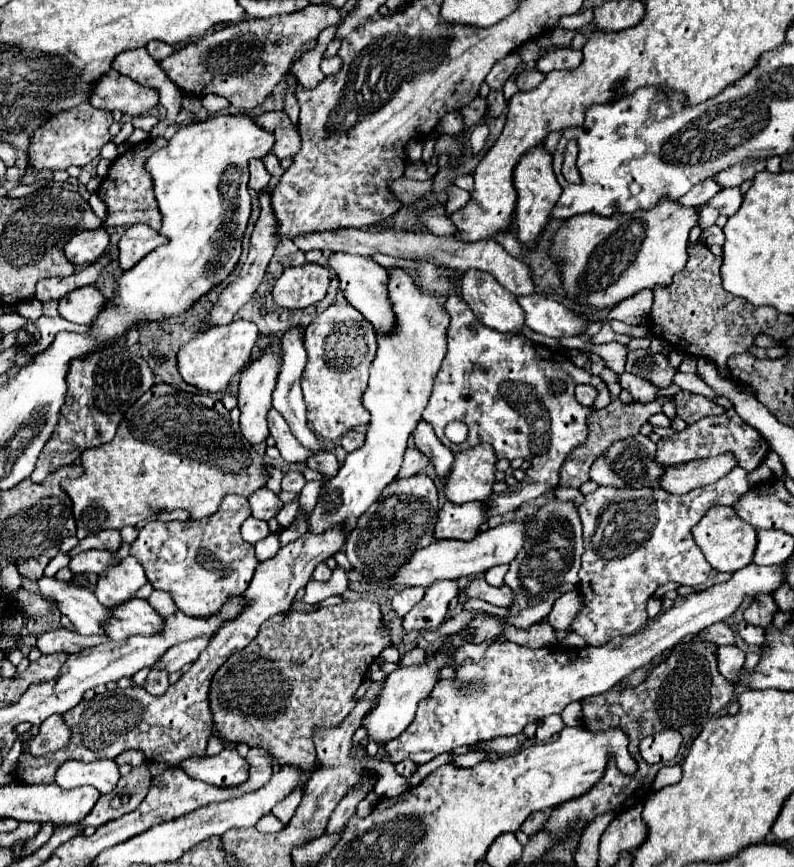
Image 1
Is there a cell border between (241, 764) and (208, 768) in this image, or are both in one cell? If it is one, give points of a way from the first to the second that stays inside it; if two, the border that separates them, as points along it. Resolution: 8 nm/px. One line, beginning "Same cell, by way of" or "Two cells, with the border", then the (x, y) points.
Same cell, by way of (223, 770)

